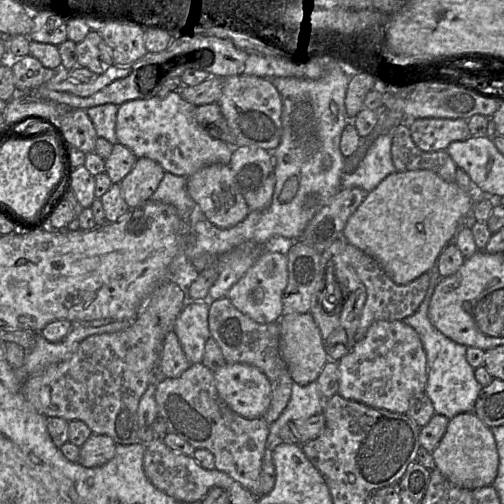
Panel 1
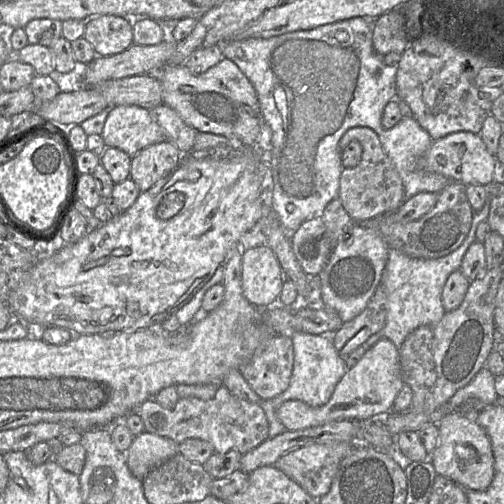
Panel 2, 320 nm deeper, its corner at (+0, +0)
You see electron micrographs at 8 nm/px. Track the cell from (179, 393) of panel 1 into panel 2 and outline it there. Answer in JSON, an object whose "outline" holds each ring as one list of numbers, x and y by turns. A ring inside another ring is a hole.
{"outline":[[223,384,209,400,179,398,173,408,164,408,151,398,132,412,140,415,145,431,149,433,170,438,178,444,190,438,205,440,214,446,215,453,236,450,244,455,268,439,269,435,268,420,261,404,236,397]]}

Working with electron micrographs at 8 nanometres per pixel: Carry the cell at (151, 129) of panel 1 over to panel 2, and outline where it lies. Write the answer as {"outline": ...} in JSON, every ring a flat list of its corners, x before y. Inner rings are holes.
{"outline":[[137,105,109,107,101,136,106,147,116,147,133,157,140,150,167,140,149,109]]}

